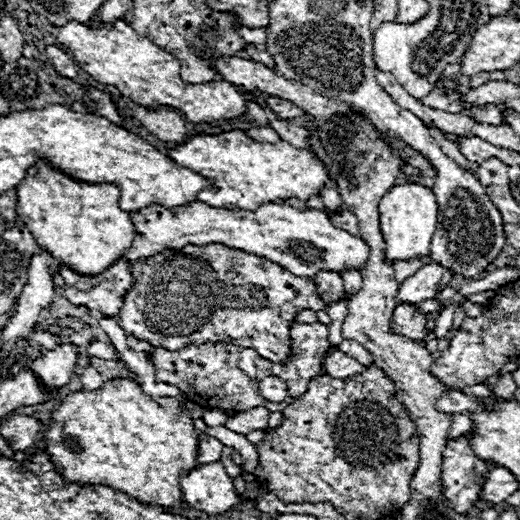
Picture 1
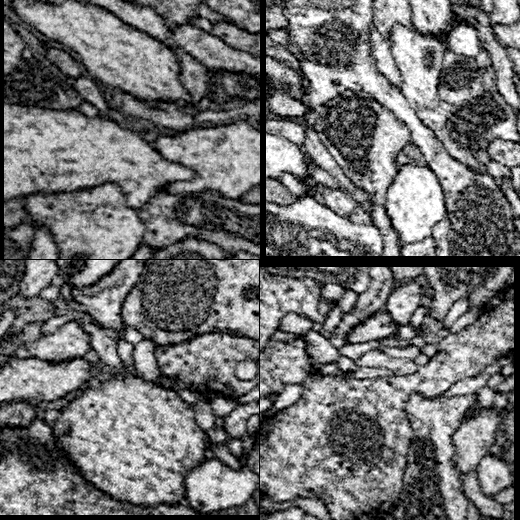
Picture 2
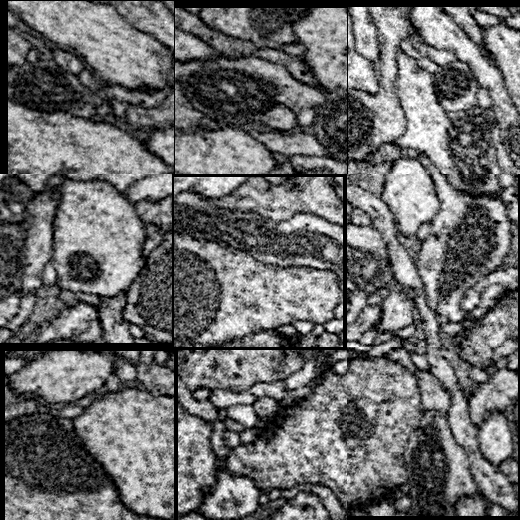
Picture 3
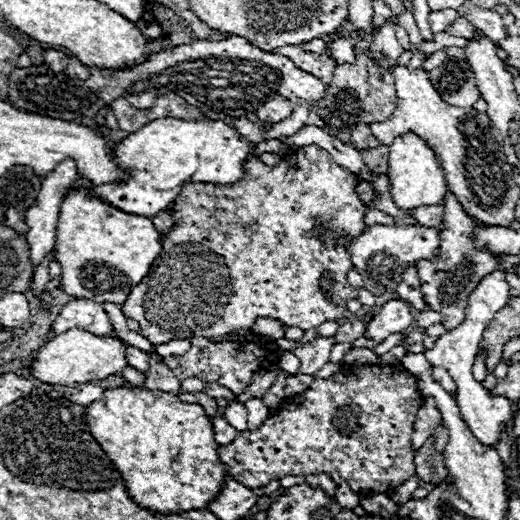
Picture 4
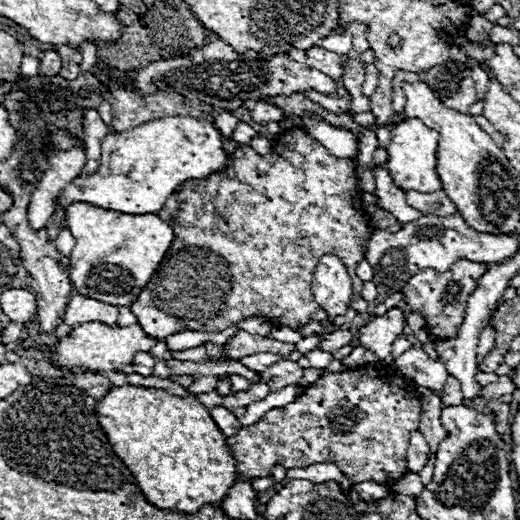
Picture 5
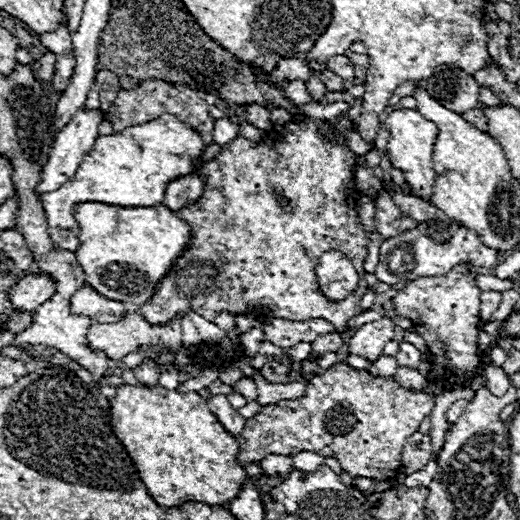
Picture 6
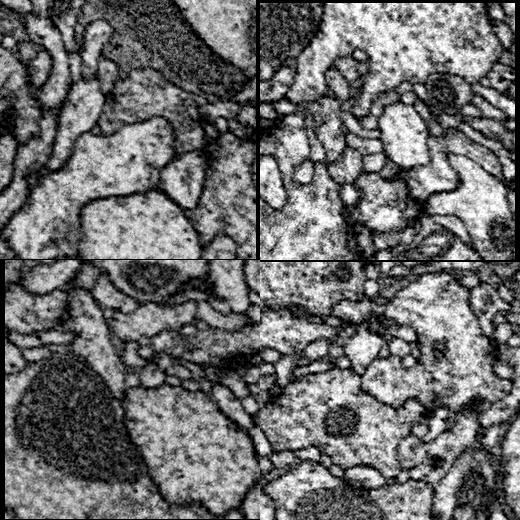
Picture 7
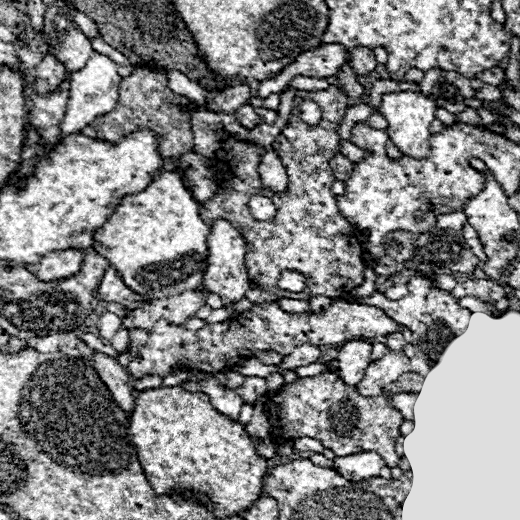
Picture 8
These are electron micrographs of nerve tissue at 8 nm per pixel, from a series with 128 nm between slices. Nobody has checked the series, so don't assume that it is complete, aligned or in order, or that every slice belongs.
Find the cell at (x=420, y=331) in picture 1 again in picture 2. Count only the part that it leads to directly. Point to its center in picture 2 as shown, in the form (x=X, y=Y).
(x=380, y=327)

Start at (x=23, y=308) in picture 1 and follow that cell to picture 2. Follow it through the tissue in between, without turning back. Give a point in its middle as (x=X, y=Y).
(x=40, y=271)

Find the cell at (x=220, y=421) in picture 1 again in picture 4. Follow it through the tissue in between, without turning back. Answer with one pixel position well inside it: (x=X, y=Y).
(x=237, y=414)

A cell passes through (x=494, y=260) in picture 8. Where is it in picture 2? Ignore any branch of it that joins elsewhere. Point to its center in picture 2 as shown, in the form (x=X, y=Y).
(x=465, y=133)

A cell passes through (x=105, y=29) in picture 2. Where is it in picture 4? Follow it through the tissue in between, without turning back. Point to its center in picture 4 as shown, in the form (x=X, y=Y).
(x=37, y=1)

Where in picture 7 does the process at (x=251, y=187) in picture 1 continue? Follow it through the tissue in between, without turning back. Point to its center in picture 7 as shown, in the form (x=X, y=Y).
(x=128, y=163)

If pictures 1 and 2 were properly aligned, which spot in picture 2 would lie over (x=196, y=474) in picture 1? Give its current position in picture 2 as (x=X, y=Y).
(x=194, y=469)

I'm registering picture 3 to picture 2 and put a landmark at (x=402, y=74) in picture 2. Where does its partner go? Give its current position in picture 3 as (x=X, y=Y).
(x=398, y=85)

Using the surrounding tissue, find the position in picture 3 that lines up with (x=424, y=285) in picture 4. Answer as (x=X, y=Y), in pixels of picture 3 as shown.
(x=421, y=285)

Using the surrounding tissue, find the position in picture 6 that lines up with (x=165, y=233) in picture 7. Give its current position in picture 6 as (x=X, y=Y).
(x=170, y=234)

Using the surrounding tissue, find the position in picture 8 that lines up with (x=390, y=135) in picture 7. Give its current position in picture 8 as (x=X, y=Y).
(x=396, y=133)

